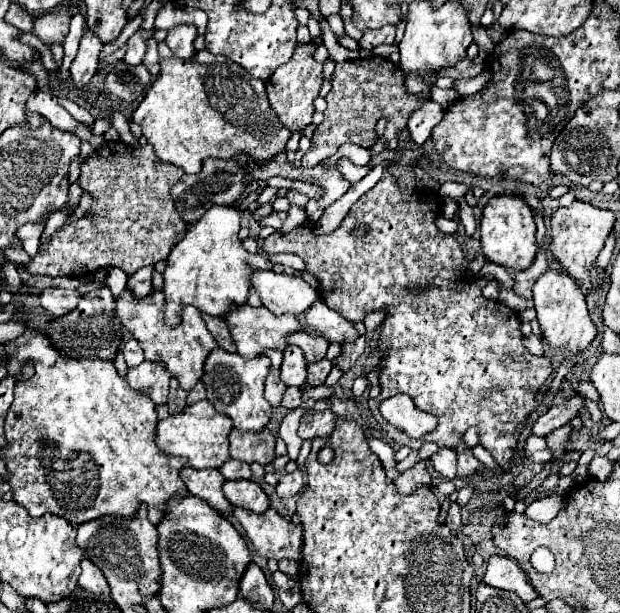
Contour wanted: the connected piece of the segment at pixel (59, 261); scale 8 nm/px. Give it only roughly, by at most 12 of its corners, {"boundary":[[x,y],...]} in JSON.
{"boundary":[[105,142],[81,164],[95,220],[27,264],[79,278],[165,260],[185,230],[183,174],[149,144]]}

